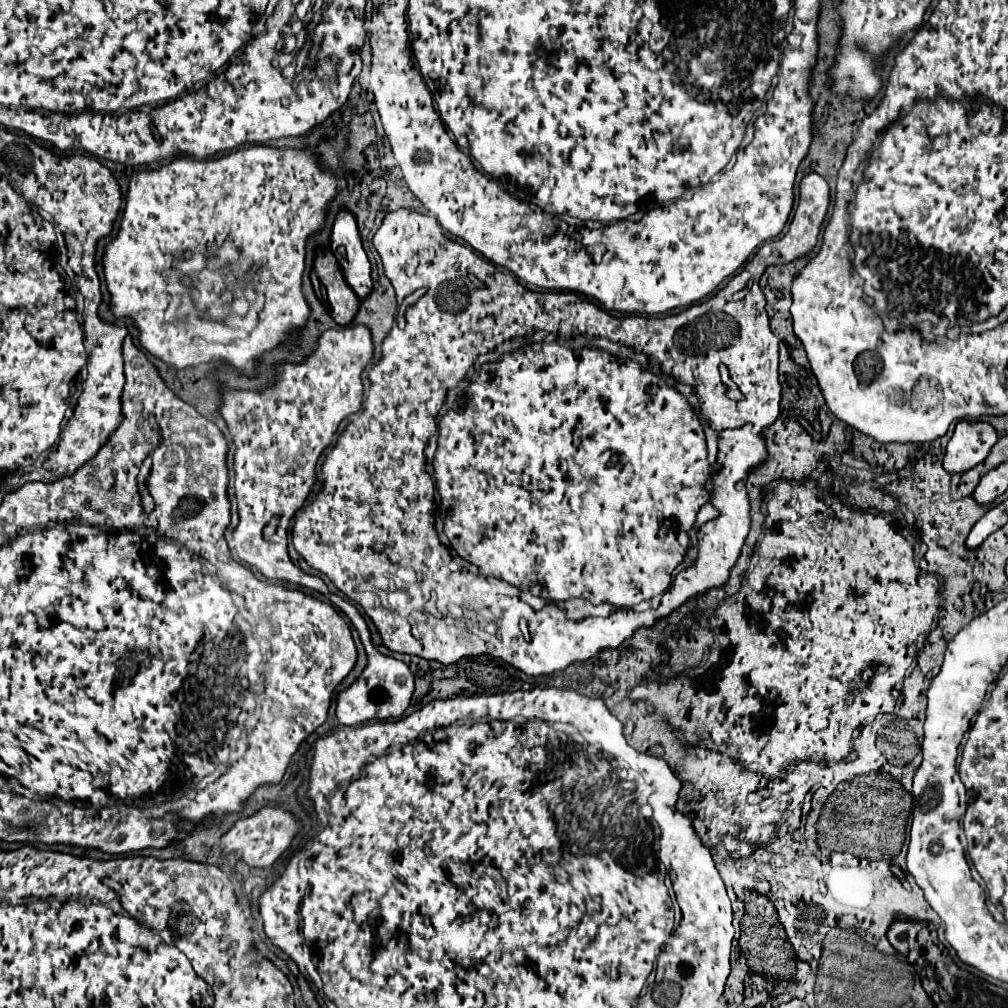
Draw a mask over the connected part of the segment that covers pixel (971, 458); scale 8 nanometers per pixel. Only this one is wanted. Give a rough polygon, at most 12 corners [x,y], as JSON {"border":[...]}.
{"border":[[959,421],[943,467],[963,473],[997,443],[991,423]]}

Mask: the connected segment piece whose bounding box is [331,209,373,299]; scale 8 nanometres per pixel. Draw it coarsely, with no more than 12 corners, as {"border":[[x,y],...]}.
{"border":[[339,209],[331,251],[347,283],[363,299],[373,287],[357,219]]}

